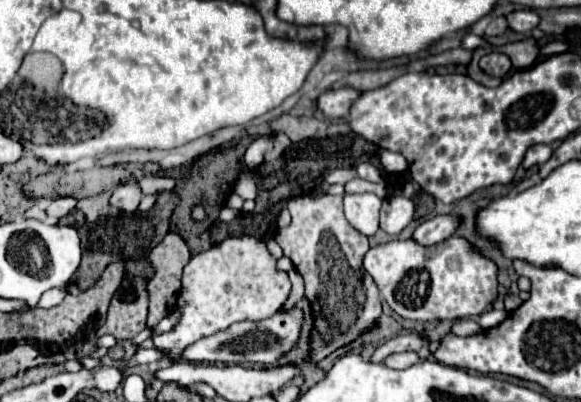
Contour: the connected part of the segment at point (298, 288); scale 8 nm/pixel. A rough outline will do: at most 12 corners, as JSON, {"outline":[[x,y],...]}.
{"outline":[[293,269],[289,279],[293,283],[289,301],[285,307],[293,307],[305,295],[305,283],[301,275]]}

